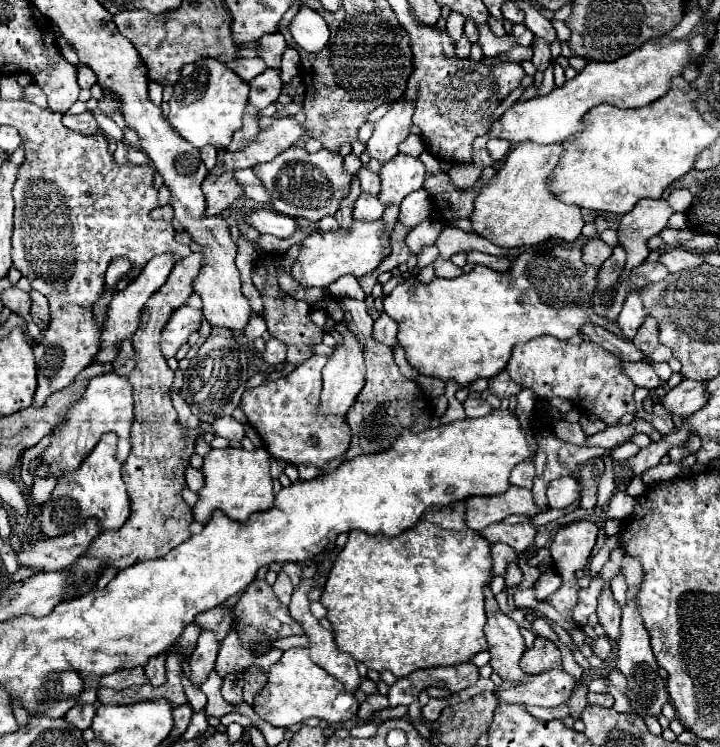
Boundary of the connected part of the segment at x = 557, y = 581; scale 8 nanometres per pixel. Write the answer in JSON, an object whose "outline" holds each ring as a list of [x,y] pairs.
{"outline":[[[546,571],[536,583],[536,599],[544,601],[548,595],[552,595],[562,585],[562,577],[556,571]]]}

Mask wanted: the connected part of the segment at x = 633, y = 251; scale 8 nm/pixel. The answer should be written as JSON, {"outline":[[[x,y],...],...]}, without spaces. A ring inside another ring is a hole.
{"outline":[[[642,199],[636,203],[636,207],[630,213],[622,217],[618,239],[628,257],[618,283],[628,279],[632,269],[646,261],[646,257],[650,255],[648,239],[658,235],[662,229],[666,229],[666,223],[672,213],[674,213],[672,207],[664,199],[656,199],[656,201]]]}

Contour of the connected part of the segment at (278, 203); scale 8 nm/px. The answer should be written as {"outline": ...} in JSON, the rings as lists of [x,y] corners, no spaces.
{"outline":[[[290,147],[274,161],[260,163],[252,171],[272,193],[274,211],[288,217],[304,217],[314,223],[340,209],[340,201],[350,193],[350,183],[356,177],[344,171],[344,159],[338,151],[322,149],[318,153],[308,153],[302,147]]]}

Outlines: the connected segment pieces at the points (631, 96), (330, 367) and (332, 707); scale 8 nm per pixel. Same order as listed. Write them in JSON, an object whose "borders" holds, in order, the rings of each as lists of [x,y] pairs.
{"borders":[[[[662,35],[660,43],[650,39],[640,49],[616,59],[614,63],[590,61],[584,71],[580,71],[574,79],[568,79],[562,87],[554,87],[548,95],[536,95],[528,101],[514,103],[500,119],[500,139],[510,141],[512,145],[522,141],[540,145],[562,143],[570,135],[582,131],[582,117],[600,103],[610,103],[620,109],[634,109],[656,101],[660,95],[666,95],[670,89],[670,79],[674,75],[682,75],[684,65],[702,53],[704,39],[698,39],[698,35],[690,37],[688,41],[670,41],[666,35]]],[[[338,325],[340,335],[344,337],[344,343],[338,345],[334,349],[334,355],[328,359],[326,367],[322,369],[322,377],[324,377],[324,389],[322,389],[322,403],[320,403],[320,411],[322,413],[334,413],[334,415],[346,415],[348,407],[356,401],[356,395],[362,391],[364,387],[364,347],[360,347],[360,341],[356,339],[356,335],[352,331],[348,331],[346,325]]],[[[288,649],[268,671],[268,683],[254,697],[252,703],[256,715],[270,723],[272,727],[290,727],[306,717],[318,717],[328,721],[328,725],[340,725],[350,721],[358,711],[358,701],[354,693],[346,693],[342,683],[318,667],[306,649]]]]}

